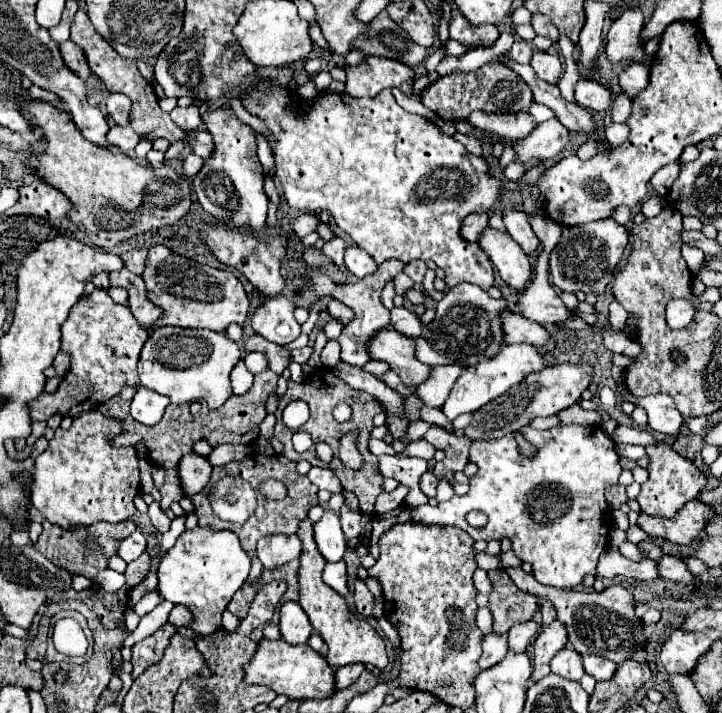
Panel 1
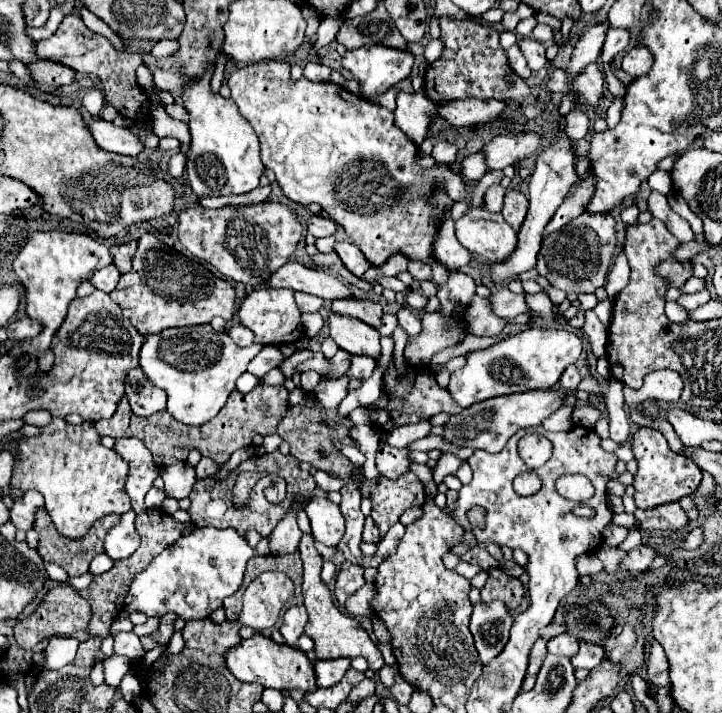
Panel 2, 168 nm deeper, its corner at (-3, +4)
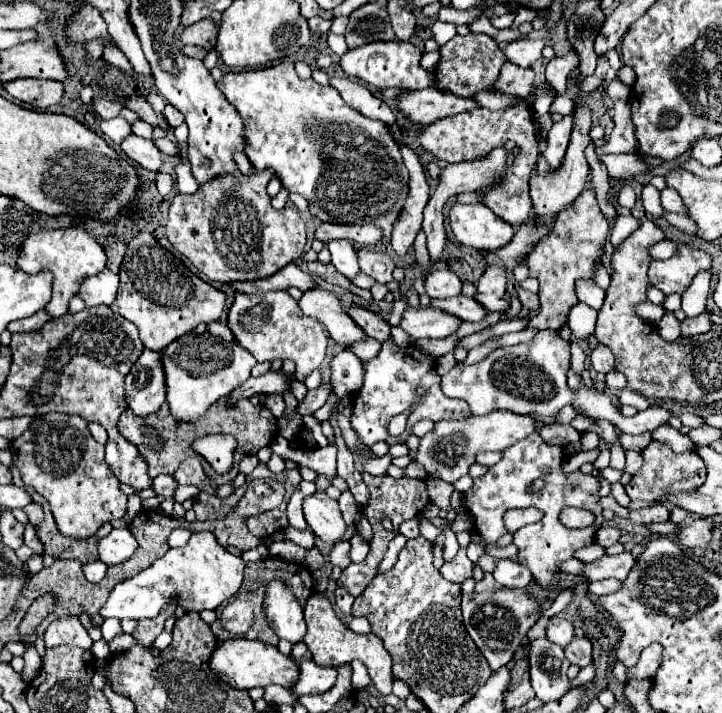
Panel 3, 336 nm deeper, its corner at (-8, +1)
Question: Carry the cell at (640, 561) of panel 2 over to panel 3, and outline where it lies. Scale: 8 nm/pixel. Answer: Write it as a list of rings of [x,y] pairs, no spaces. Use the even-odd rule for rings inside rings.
[[[620,553],[620,555],[606,555],[606,557],[600,557],[598,561],[592,561],[592,563],[586,563],[582,567],[582,573],[580,577],[584,581],[598,581],[598,579],[626,579],[628,571],[632,569],[634,565],[634,557],[630,553]]]

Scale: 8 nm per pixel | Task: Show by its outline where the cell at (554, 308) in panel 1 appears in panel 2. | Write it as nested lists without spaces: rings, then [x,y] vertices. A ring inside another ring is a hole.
[[[501,288],[497,292],[493,290],[489,300],[493,302],[493,310],[497,310],[495,314],[499,314],[501,318],[507,318],[507,320],[515,320],[521,316],[529,316],[529,312],[531,312],[525,296],[527,296],[525,292],[515,294],[509,288]]]

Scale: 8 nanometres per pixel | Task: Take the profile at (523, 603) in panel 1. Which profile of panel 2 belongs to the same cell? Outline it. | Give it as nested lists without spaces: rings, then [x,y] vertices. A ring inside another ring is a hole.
[[[501,568],[489,570],[489,578],[481,590],[483,602],[501,600],[513,612],[515,608],[519,608],[523,596],[525,596],[525,588],[519,578],[507,576]]]

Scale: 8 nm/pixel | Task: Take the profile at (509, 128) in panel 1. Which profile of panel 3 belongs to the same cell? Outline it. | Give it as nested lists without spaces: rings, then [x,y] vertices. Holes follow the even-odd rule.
[[[426,87],[418,91],[402,91],[398,95],[398,111],[410,121],[428,125],[440,117],[464,113],[478,107],[472,99],[460,99],[450,93],[442,93],[436,87]]]

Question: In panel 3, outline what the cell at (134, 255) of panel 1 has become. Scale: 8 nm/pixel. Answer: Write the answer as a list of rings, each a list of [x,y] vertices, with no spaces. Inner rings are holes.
[[[114,243],[114,245],[106,245],[104,247],[104,253],[108,257],[108,269],[118,273],[120,269],[120,263],[122,263],[122,257],[124,257],[124,251],[126,251],[126,245],[124,243]]]

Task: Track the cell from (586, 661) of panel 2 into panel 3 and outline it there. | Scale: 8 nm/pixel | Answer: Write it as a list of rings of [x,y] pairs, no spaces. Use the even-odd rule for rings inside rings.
[[[574,637],[570,645],[564,647],[566,659],[578,667],[586,667],[592,663],[592,643],[588,637]]]

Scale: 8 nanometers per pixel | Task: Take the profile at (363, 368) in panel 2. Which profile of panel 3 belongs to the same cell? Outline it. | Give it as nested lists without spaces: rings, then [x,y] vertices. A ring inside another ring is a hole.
[[[344,349],[338,355],[334,355],[334,359],[330,361],[330,383],[332,393],[336,395],[336,407],[344,397],[354,395],[360,389],[362,379],[364,379],[364,367],[354,353]]]

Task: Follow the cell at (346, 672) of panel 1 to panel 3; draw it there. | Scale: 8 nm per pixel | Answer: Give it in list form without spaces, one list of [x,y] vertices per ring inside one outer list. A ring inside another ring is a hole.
[[[300,661],[300,677],[290,687],[294,695],[326,693],[336,681],[334,667],[318,667],[314,661]]]

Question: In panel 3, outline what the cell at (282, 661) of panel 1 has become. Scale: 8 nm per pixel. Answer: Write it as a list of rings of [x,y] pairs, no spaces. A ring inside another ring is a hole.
[[[244,637],[226,639],[214,649],[210,657],[210,671],[218,673],[232,689],[252,689],[252,687],[268,687],[282,685],[290,687],[298,679],[298,665],[292,657],[282,655],[276,647],[266,645],[262,641],[250,641]]]

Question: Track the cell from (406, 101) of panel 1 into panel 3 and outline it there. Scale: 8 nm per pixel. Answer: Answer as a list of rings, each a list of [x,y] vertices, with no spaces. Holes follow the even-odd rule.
[[[332,77],[330,85],[342,95],[342,99],[350,107],[360,111],[362,115],[366,115],[370,119],[380,119],[386,125],[392,125],[396,121],[394,111],[382,99],[374,97],[364,85],[348,81],[348,79],[338,79],[338,77]]]

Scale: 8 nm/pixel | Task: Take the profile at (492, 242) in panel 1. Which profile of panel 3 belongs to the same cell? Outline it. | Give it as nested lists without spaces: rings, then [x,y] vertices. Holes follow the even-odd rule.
[[[454,203],[450,209],[450,229],[458,243],[476,251],[500,249],[514,237],[514,227],[480,203]]]

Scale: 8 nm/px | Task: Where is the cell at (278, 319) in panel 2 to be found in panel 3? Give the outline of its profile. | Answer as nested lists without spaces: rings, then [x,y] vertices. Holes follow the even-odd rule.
[[[286,291],[270,293],[236,293],[234,303],[228,309],[228,327],[238,345],[248,349],[258,361],[290,359],[296,363],[294,377],[304,381],[314,369],[320,367],[326,355],[326,333],[320,321],[306,317],[298,303]]]

